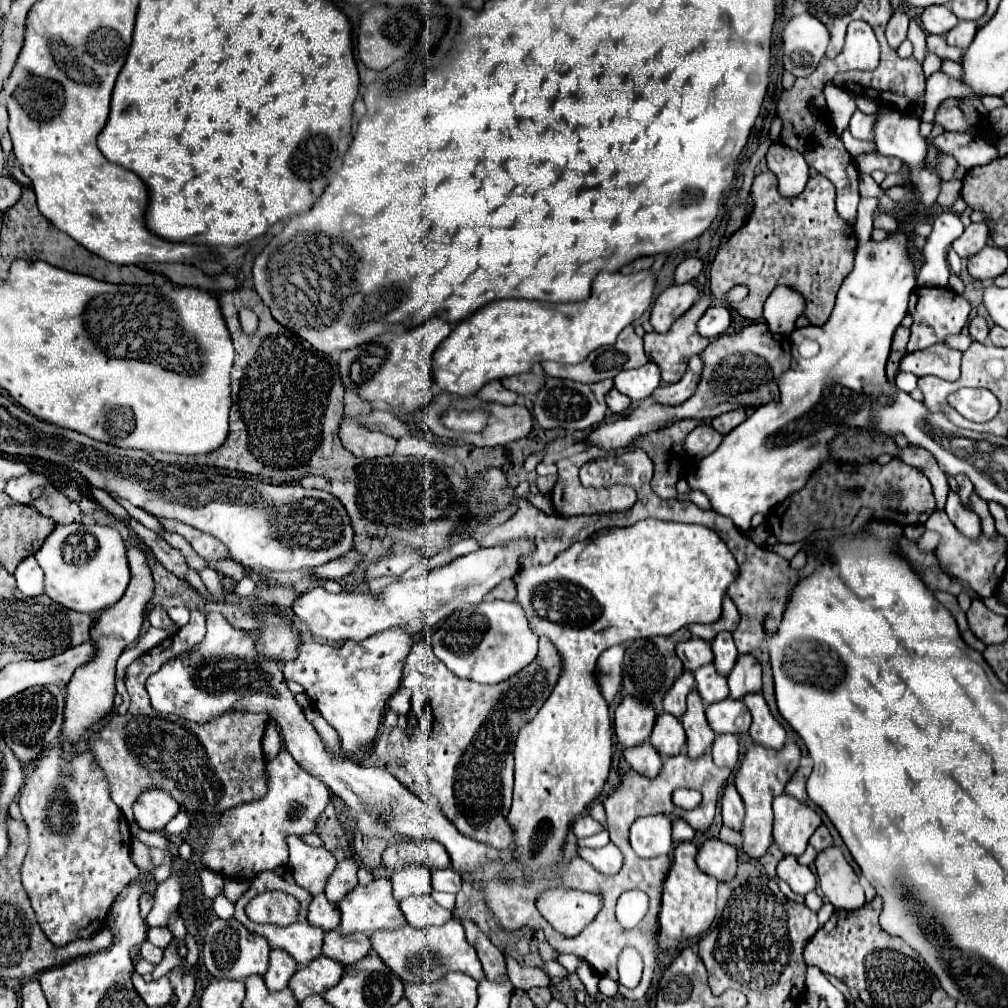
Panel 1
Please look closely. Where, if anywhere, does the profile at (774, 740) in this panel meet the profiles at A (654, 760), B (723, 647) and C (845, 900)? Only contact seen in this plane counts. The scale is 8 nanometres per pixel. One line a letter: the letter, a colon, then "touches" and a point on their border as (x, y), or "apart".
A: apart
B: apart
C: apart

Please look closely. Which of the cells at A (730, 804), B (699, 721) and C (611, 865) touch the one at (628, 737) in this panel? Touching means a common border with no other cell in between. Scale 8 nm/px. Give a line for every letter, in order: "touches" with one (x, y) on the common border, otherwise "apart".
A: apart
B: apart
C: apart

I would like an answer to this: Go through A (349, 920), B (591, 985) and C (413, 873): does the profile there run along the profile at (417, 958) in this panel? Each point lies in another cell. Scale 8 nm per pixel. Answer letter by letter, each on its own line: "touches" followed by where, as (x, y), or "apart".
A: touches (388, 928)
B: apart
C: apart

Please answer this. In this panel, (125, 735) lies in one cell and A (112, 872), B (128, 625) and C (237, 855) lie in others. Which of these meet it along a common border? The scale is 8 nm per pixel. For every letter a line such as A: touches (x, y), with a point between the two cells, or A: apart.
A: touches (108, 786)
B: touches (106, 715)
C: touches (254, 799)

